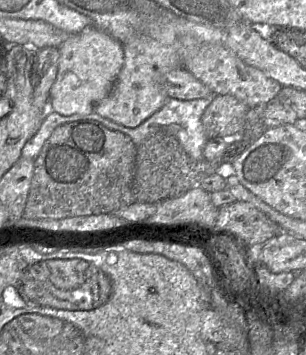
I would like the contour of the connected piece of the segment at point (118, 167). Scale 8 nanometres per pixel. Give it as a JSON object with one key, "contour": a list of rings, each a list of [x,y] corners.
{"contour":[[[80,120],[62,124],[54,129],[50,137],[44,143],[40,153],[34,159],[34,173],[31,180],[27,202],[23,211],[23,217],[32,220],[38,219],[63,219],[67,217],[110,214],[134,203],[132,194],[132,182],[135,175],[137,147],[126,134],[111,130],[95,120]]]}

